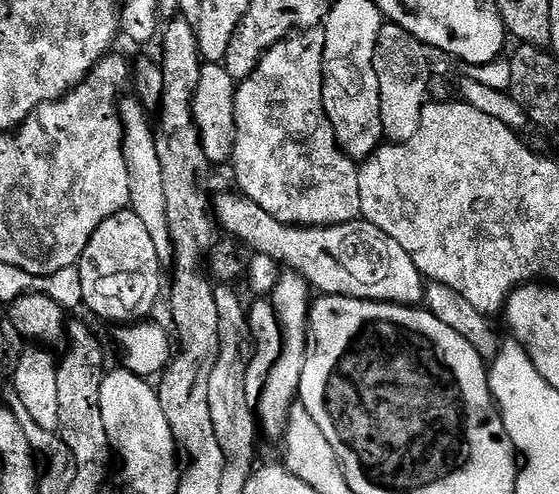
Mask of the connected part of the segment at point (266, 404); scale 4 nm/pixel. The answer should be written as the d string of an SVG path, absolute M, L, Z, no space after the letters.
M288 271L281 276L270 294L276 318L280 320L280 333L284 336L278 362L264 382L256 405L256 414L261 432L270 437L281 438L288 427L292 408L299 398L302 373L310 352L310 318L314 302L314 290L301 273Z

